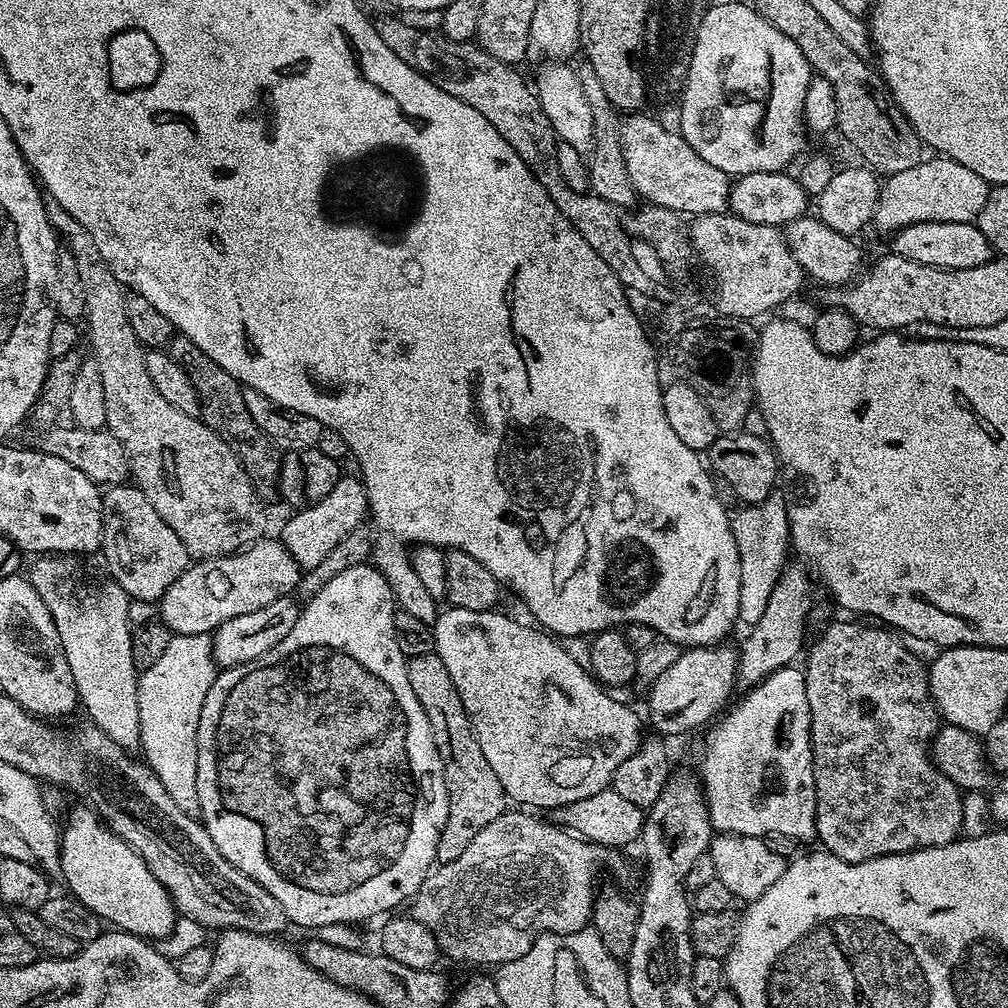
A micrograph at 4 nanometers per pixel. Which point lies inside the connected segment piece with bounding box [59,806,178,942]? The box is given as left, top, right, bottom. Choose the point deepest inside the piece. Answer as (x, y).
(105, 874)

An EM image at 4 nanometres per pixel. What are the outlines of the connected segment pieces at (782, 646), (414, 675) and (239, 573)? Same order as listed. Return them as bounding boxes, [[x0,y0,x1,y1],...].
[[736,563,812,690],[408,651,506,865],[158,538,302,635]]

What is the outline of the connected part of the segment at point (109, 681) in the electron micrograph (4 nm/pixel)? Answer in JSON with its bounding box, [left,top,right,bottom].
[26,554,139,750]

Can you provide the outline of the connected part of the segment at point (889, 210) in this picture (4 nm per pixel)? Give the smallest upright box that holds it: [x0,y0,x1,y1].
[874,154,990,234]

